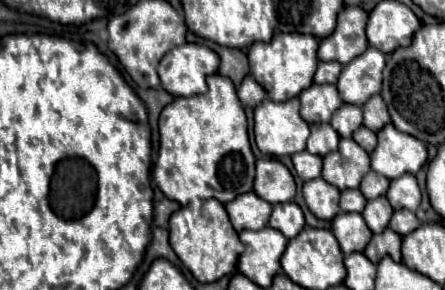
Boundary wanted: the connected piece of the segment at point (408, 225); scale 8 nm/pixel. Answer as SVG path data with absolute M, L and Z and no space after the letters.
M409 209L395 211L393 217L391 217L391 221L389 221L389 227L391 227L393 231L397 231L399 235L407 235L409 231L417 229L419 225L421 225L421 223L419 223L417 215L415 215L413 211L409 211Z

